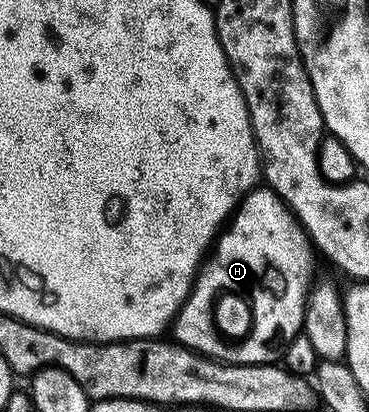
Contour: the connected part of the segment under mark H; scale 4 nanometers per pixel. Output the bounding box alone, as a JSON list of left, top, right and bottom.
[173,186,317,364]

